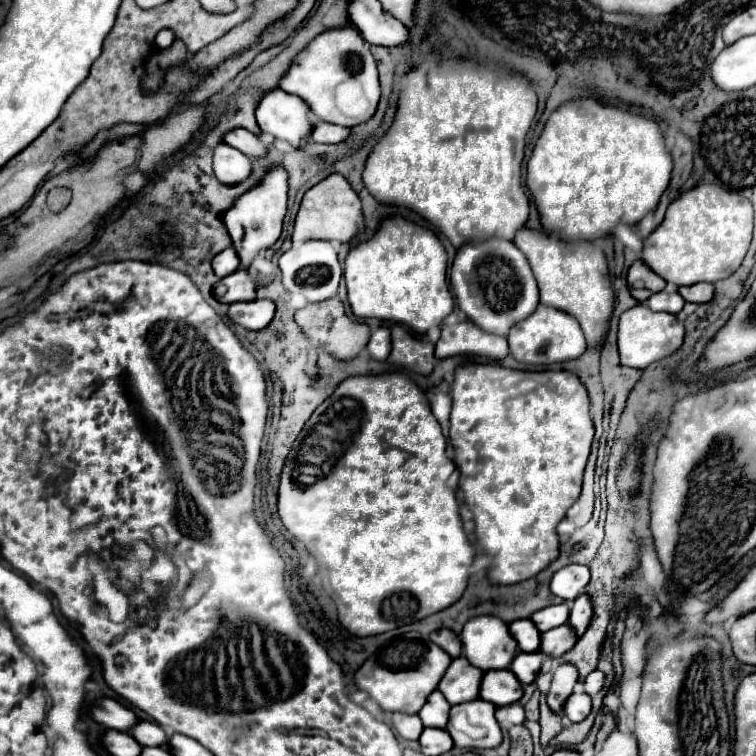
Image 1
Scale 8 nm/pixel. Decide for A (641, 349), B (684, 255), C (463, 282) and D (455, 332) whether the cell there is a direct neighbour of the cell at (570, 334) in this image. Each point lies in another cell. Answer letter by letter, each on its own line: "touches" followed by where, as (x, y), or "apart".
A: apart
B: apart
C: touches (520, 320)
D: touches (508, 345)

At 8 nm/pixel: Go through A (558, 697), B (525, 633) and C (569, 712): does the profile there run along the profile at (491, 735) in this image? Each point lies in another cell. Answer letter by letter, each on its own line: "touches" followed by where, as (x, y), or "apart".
A: apart
B: apart
C: apart

